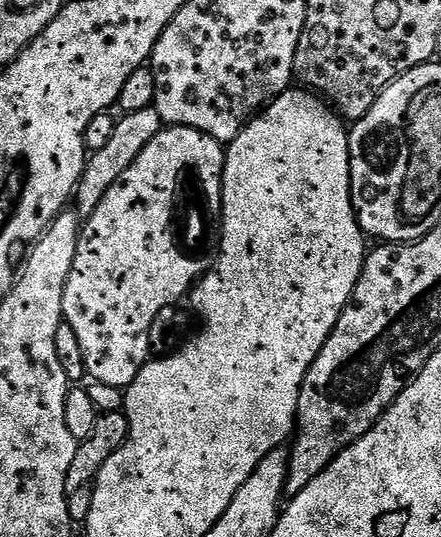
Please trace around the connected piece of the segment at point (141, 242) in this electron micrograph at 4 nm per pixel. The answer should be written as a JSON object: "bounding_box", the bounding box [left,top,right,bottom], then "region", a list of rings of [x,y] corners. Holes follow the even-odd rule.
{"bounding_box":[62,126,226,388],"region":[[[166,126],[151,140],[148,148],[144,148],[144,152],[140,152],[140,156],[136,156],[132,168],[128,168],[128,172],[124,172],[120,176],[120,180],[116,180],[116,184],[112,184],[112,188],[108,188],[108,192],[104,192],[104,200],[100,200],[100,204],[96,206],[96,212],[92,212],[85,219],[82,233],[78,236],[76,260],[72,264],[72,272],[68,276],[68,284],[64,288],[62,317],[65,325],[70,326],[72,332],[76,332],[76,340],[80,340],[86,372],[93,381],[123,388],[130,386],[132,380],[136,380],[136,376],[151,357],[152,320],[156,320],[156,316],[160,316],[160,312],[164,308],[179,303],[179,299],[181,297],[183,299],[190,292],[198,279],[210,269],[214,259],[218,257],[218,244],[222,240],[220,223],[222,220],[222,177],[225,163],[226,152],[223,143],[217,142],[212,136],[187,126]],[[193,234],[198,234],[198,238],[191,240],[189,254],[188,251],[182,250],[182,238],[190,238]]]}

